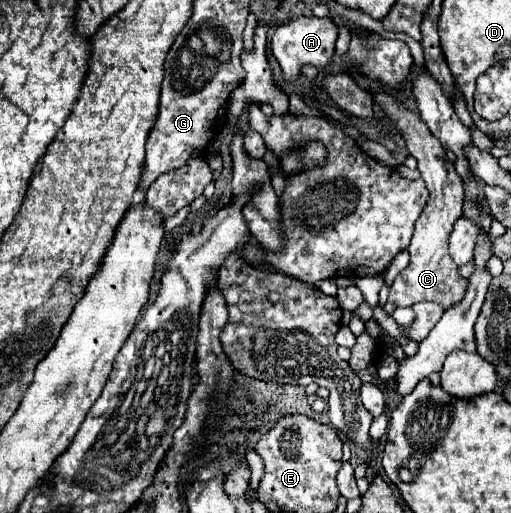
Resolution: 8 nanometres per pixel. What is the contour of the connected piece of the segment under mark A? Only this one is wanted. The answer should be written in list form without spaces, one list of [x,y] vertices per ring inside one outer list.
[[[294,17],[290,19],[288,23],[280,25],[274,35],[272,35],[272,55],[278,59],[282,71],[284,71],[284,79],[286,81],[294,81],[300,73],[300,67],[304,63],[310,63],[314,67],[324,67],[328,65],[328,61],[332,59],[334,55],[334,43],[336,43],[336,37],[338,37],[338,29],[332,21],[332,17]]]

